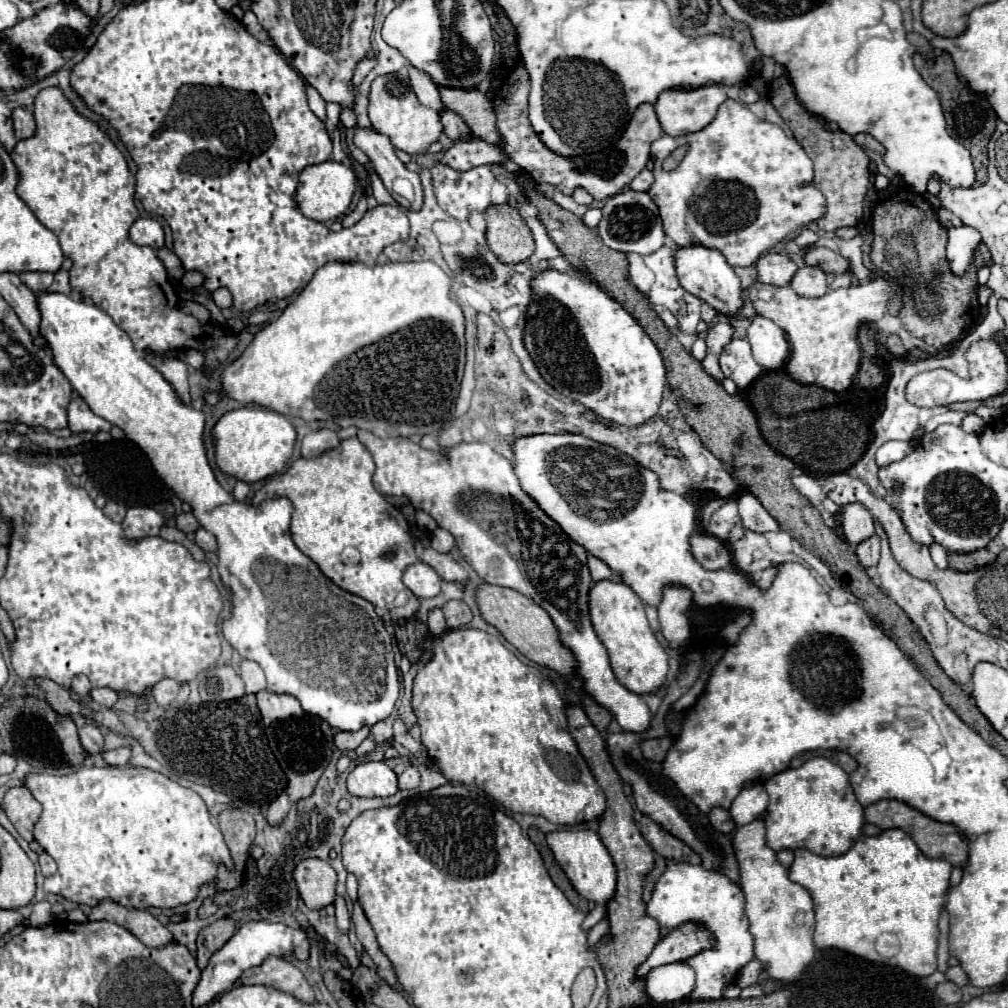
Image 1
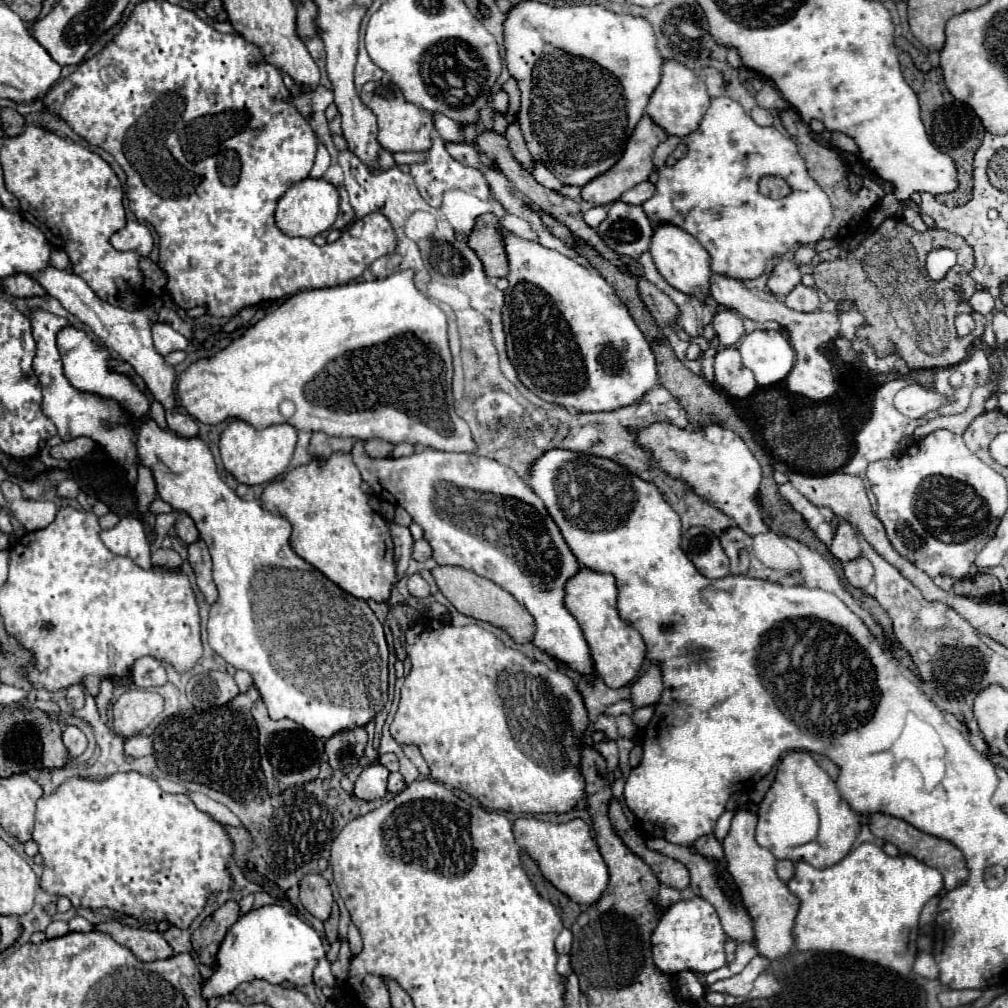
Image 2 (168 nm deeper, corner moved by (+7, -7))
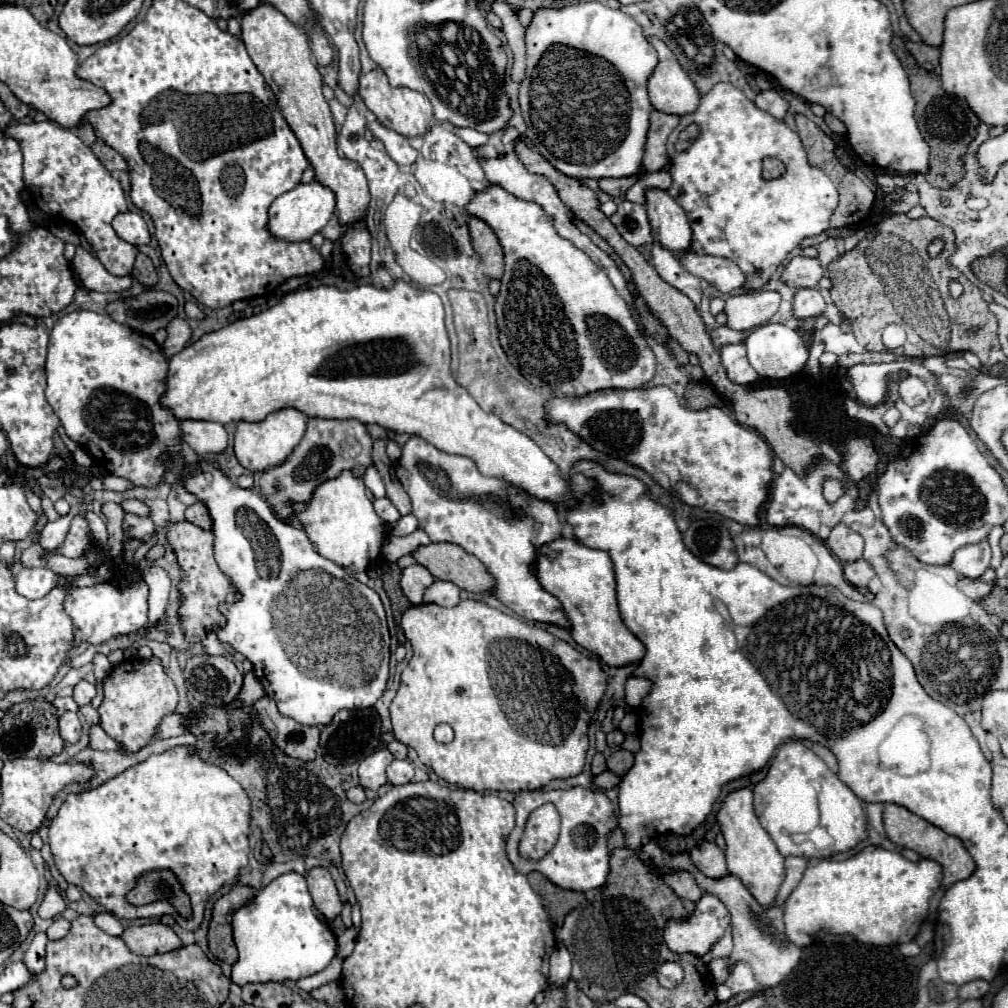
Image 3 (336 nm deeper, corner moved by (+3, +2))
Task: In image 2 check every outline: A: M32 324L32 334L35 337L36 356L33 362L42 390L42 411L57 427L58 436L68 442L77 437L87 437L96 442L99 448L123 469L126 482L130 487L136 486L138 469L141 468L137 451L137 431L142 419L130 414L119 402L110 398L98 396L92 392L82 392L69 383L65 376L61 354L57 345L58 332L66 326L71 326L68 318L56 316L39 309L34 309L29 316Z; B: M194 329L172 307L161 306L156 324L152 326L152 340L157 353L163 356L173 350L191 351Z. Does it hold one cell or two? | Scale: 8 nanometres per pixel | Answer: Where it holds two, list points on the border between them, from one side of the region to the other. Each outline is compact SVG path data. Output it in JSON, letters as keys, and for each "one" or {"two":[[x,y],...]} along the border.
{"A":"one","B":{"two":[[156,322],[168,323],[191,339]]}}

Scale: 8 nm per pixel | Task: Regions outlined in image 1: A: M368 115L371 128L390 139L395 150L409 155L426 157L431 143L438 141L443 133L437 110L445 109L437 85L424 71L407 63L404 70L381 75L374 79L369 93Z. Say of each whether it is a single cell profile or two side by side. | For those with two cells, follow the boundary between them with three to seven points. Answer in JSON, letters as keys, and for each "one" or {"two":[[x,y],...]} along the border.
{"A":{"two":[[403,70],[408,74],[410,86],[417,98],[426,106],[436,110]]}}

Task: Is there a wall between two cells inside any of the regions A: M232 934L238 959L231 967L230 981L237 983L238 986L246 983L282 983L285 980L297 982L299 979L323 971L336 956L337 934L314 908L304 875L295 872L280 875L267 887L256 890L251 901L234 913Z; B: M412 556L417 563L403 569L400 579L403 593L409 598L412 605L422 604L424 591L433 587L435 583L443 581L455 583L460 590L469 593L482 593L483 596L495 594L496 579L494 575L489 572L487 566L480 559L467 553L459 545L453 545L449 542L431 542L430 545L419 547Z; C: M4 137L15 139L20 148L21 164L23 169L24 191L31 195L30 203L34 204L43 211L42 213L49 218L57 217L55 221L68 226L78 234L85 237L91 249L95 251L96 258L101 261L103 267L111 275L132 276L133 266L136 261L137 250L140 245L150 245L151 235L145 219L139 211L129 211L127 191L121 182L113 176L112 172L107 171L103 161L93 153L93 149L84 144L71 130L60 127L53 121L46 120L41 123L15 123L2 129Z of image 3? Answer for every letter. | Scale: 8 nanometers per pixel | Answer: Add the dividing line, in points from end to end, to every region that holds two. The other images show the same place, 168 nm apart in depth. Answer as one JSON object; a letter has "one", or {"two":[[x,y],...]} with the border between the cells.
{"A":"one","B":{"two":[[416,564],[422,564],[437,582]]},"C":{"two":[[128,210],[120,212],[111,221],[111,225],[114,232],[120,238],[137,247]]}}

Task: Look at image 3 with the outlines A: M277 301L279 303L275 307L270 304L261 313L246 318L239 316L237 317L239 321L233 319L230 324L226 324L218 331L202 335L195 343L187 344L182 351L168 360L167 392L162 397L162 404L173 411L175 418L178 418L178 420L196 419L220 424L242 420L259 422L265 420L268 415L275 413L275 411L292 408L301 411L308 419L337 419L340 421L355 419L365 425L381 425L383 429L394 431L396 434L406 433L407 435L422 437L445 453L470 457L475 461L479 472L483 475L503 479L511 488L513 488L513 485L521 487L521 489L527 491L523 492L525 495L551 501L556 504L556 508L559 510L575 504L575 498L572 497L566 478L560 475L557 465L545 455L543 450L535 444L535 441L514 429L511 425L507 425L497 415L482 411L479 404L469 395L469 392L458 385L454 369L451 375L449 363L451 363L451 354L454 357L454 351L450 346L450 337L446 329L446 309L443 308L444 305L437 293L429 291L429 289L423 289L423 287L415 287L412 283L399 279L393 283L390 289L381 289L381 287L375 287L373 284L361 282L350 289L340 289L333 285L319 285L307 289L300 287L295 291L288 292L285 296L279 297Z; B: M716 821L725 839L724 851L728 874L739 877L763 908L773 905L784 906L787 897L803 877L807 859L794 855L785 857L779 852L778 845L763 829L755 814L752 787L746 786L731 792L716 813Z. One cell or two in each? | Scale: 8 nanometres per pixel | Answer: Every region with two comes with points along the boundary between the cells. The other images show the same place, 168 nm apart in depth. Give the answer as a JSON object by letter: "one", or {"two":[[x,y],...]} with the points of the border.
{"A":"one","B":{"two":[[785,857],[783,860],[785,875],[778,887],[773,901],[774,904]]}}

